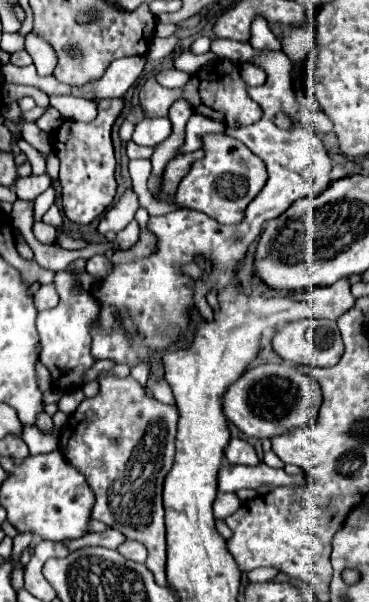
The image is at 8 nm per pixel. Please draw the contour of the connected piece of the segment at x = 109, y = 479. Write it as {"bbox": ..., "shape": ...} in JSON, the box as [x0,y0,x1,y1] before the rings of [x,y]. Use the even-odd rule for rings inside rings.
{"bbox":[58,376,178,584],"shape":[[[100,376],[100,394],[94,398],[82,400],[70,420],[62,426],[58,436],[58,446],[64,458],[78,468],[78,472],[88,480],[96,496],[96,504],[92,506],[92,518],[108,524],[122,532],[128,540],[136,540],[146,546],[148,560],[146,566],[154,574],[156,584],[166,584],[166,530],[164,530],[164,508],[162,508],[162,482],[168,470],[172,468],[174,460],[174,438],[176,438],[176,422],[178,422],[178,408],[166,406],[154,398],[144,394],[144,388],[132,378],[114,378],[114,376]],[[128,478],[126,488],[118,488],[116,482]]]}

